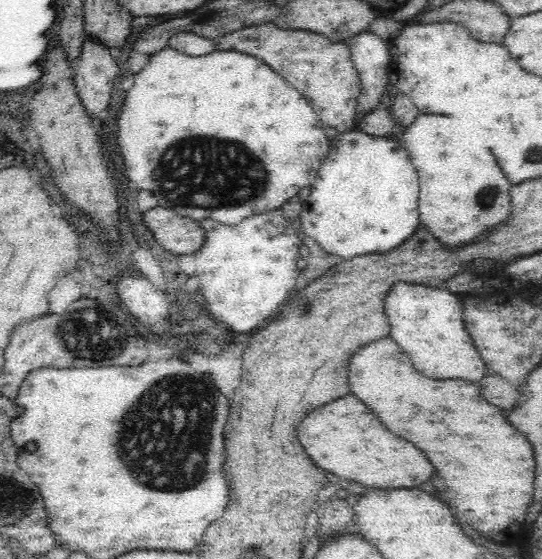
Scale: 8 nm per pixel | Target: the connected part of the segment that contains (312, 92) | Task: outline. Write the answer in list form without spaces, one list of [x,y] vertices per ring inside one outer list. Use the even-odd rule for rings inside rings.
[[[272,21],[233,31],[213,39],[213,43],[217,51],[251,53],[253,57],[263,59],[271,69],[275,69],[275,73],[303,93],[321,123],[333,127],[339,134],[353,129],[361,82],[347,45],[331,43],[324,35],[309,30],[283,31],[277,29]]]

